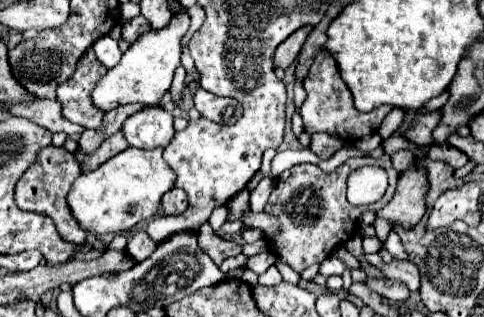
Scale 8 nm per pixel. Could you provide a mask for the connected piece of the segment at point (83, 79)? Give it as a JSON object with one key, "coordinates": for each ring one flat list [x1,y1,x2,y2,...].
{"coordinates":[[88,49,88,53,80,59,76,73,58,89,58,101,62,103,64,119,78,123,82,127,90,127,90,129,100,125,104,113,96,113,88,97,92,93,92,85,96,85,98,77,102,77,104,71,108,69,100,65,94,59,94,51]]}

